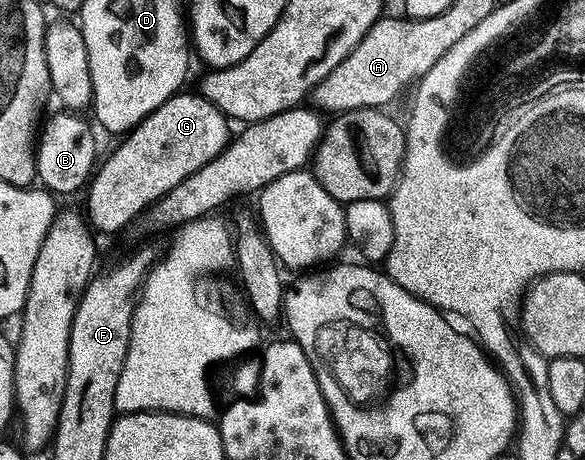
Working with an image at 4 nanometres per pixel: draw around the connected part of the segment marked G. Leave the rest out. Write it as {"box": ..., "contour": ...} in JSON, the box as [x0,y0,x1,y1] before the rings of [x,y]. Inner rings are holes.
{"box":[88,94,232,236],"contour":[[[179,94],[164,102],[164,106],[160,106],[143,124],[138,125],[123,139],[126,141],[107,158],[106,165],[102,164],[97,169],[88,188],[88,193],[90,192],[88,223],[95,233],[103,232],[106,236],[114,236],[117,232],[124,231],[138,215],[141,217],[170,191],[176,190],[185,179],[191,178],[197,171],[204,169],[204,166],[208,166],[231,144],[232,124],[226,115],[200,94],[186,95]]]}

